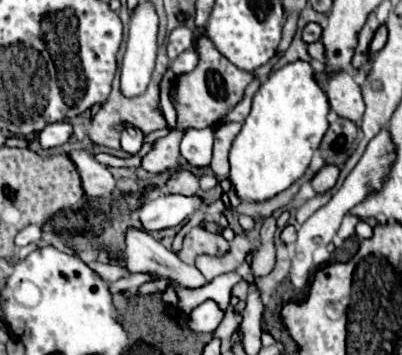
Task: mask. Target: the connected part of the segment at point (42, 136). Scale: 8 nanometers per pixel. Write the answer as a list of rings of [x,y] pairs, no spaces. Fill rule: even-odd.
[[[54,122],[52,126],[46,126],[40,134],[38,134],[38,142],[42,148],[54,148],[54,146],[62,146],[70,140],[72,136],[72,124],[70,122]]]

